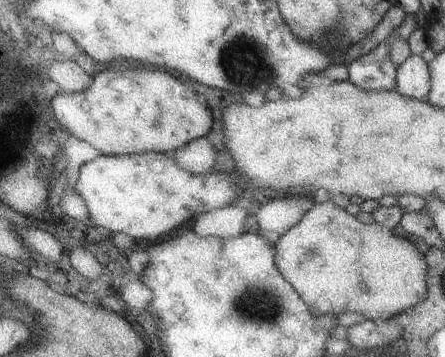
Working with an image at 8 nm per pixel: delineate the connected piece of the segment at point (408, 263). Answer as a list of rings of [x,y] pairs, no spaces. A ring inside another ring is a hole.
[[[331,201],[312,205],[273,245],[282,279],[317,315],[350,312],[378,321],[420,303],[427,294],[426,261],[412,241],[376,222],[360,223]]]

